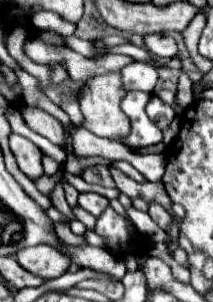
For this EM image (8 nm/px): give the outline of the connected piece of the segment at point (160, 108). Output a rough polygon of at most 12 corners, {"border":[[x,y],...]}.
{"border":[[151,96],[149,118],[163,130],[175,118],[175,112]]}

